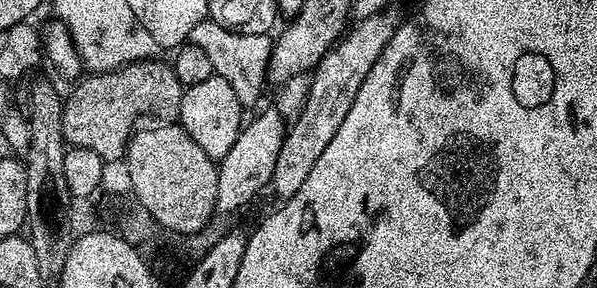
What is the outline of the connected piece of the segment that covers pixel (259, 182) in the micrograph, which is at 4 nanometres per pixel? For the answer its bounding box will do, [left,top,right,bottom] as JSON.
[215,109,287,213]

